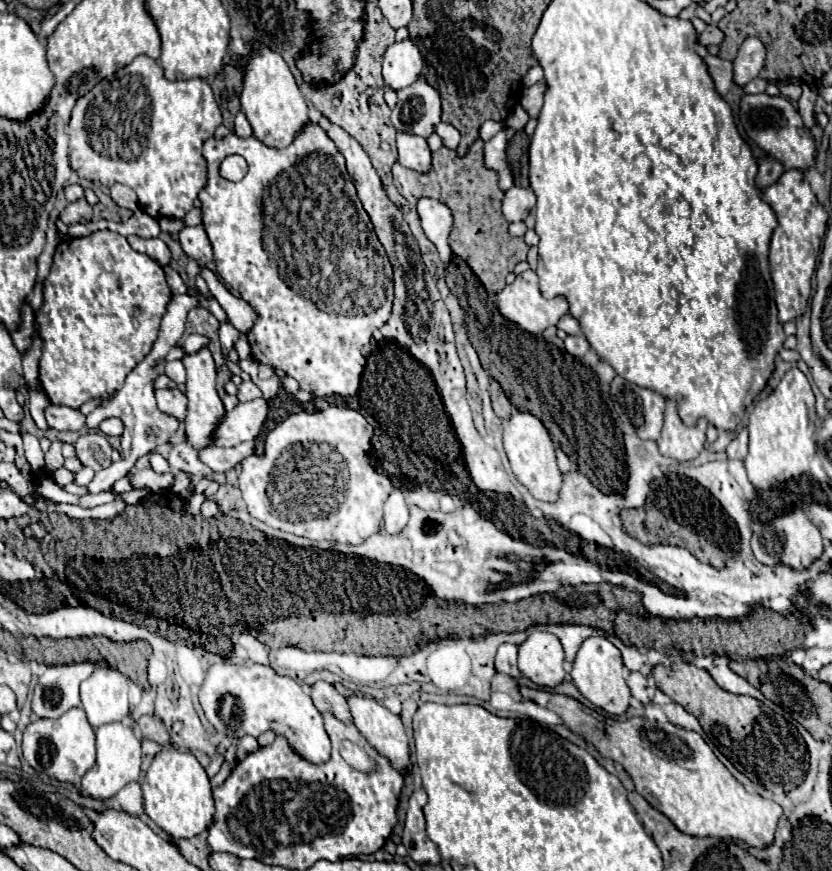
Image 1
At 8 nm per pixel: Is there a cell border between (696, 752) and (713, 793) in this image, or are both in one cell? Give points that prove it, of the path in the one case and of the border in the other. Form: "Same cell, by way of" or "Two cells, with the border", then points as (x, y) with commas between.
Same cell, by way of (703, 773)

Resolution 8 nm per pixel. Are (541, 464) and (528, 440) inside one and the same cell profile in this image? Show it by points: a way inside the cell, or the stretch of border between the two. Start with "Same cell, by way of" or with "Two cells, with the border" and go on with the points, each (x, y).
Same cell, by way of (533, 454)

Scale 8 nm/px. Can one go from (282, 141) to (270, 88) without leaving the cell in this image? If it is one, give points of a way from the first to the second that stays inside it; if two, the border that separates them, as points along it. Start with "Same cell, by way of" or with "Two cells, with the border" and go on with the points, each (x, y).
Same cell, by way of (277, 117)

